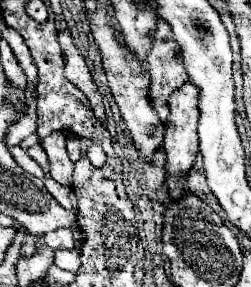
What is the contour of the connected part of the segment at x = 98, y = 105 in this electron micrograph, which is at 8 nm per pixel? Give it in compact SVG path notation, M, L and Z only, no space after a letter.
M62 30L58 32L58 42L62 46L62 56L64 56L64 76L84 92L84 96L88 98L90 106L92 106L92 112L94 116L104 122L106 120L106 114L104 114L104 104L102 104L102 94L98 92L94 80L92 80L92 74L84 62L84 58L80 56L78 48L74 46L72 42L72 36L70 36L70 30Z

